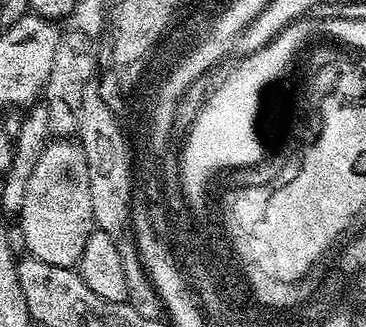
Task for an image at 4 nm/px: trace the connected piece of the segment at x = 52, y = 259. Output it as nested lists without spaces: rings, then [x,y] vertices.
[[[56,139],[48,144],[42,151],[42,159],[38,159],[38,167],[34,167],[34,171],[30,175],[30,179],[26,183],[26,199],[22,199],[22,207],[18,214],[20,220],[20,233],[24,236],[24,245],[29,254],[38,259],[42,259],[51,265],[75,266],[79,262],[82,255],[82,249],[86,247],[86,239],[92,233],[94,222],[92,220],[92,204],[90,203],[90,171],[88,170],[88,160],[84,154],[84,149],[75,140],[72,139]]]

